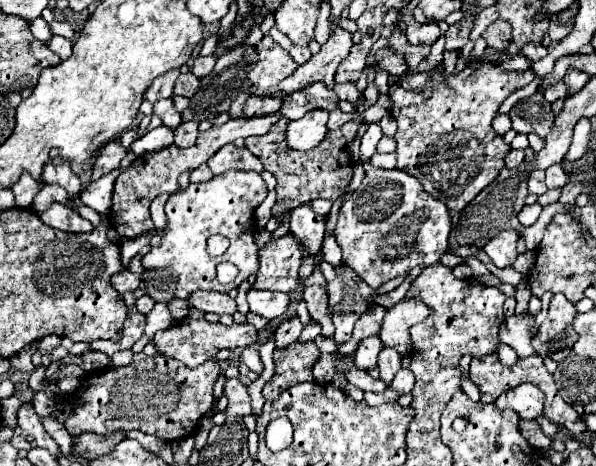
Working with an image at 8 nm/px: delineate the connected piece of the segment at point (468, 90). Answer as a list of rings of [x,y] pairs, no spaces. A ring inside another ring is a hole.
[[[486,61],[466,65],[462,73],[450,75],[446,83],[442,83],[442,65],[432,73],[430,81],[434,81],[436,87],[426,101],[422,93],[402,89],[394,83],[398,77],[390,77],[390,97],[394,101],[392,117],[398,123],[394,135],[398,143],[398,169],[414,175],[422,187],[448,209],[460,211],[504,169],[504,157],[508,155],[510,145],[494,133],[492,119],[504,99],[528,85],[536,75],[532,69],[506,71],[504,67]],[[440,137],[444,137],[444,143],[434,143]]]

